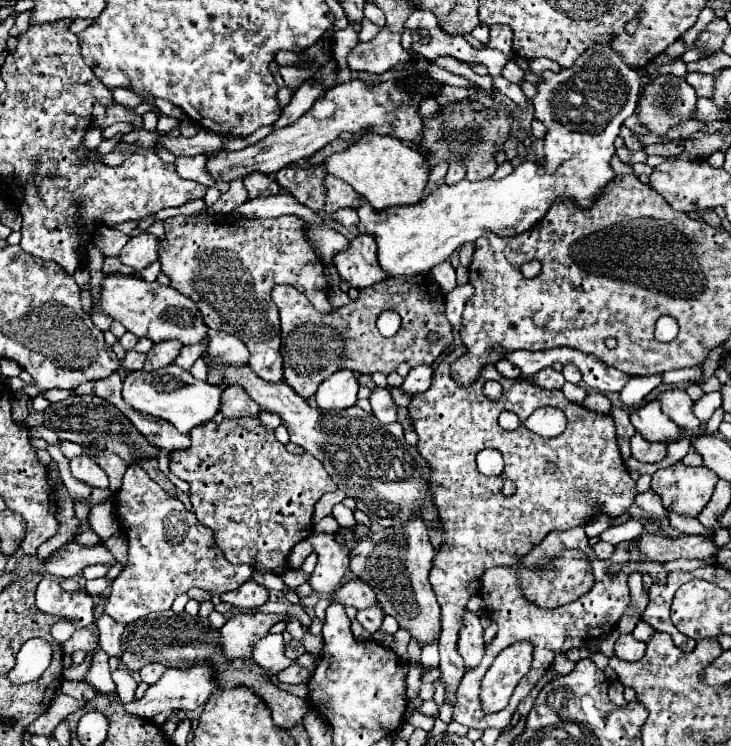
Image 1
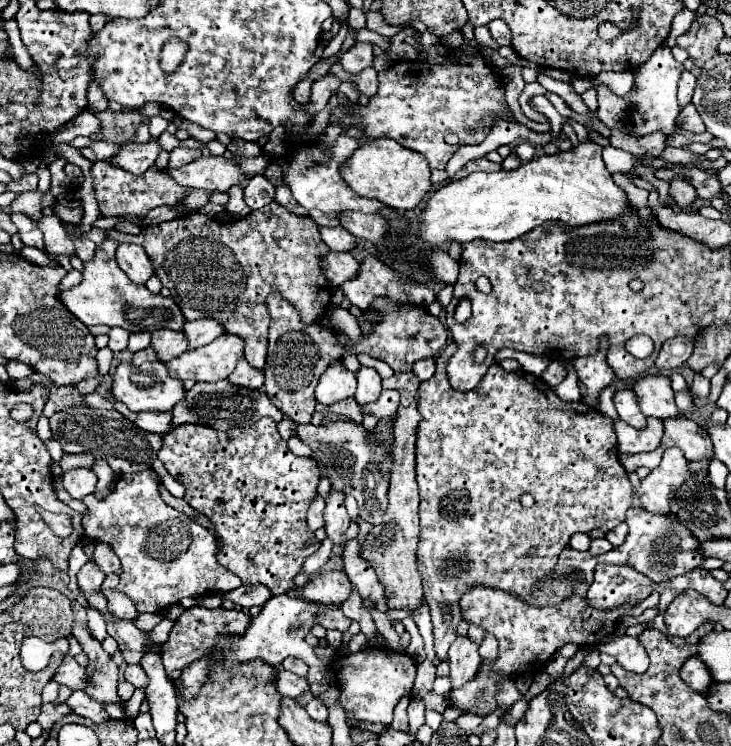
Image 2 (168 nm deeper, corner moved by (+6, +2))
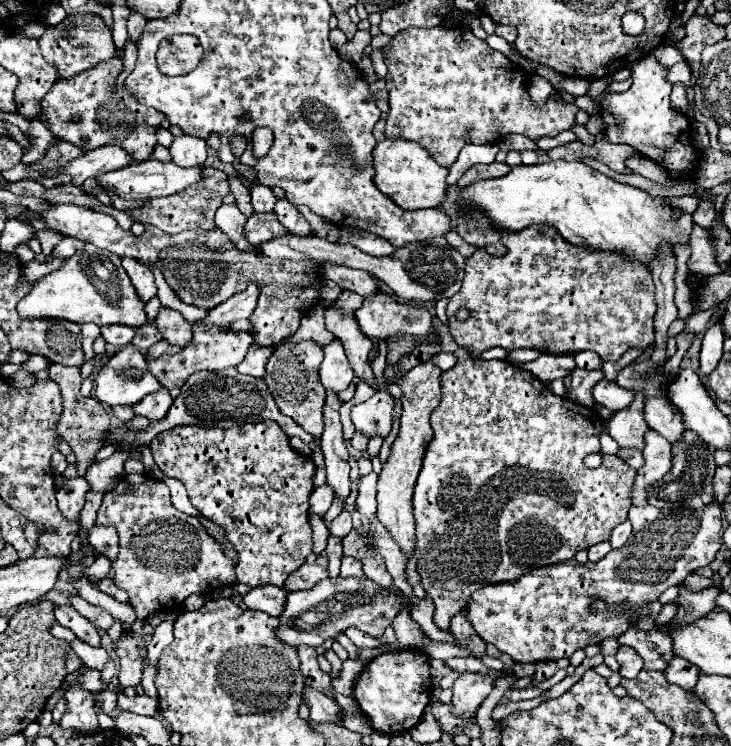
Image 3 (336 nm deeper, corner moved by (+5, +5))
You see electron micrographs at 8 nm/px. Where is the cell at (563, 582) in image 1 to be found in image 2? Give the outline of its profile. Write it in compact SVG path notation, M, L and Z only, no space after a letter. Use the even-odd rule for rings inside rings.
M449 343L443 353L437 357L437 371L429 381L423 381L419 385L417 391L417 405L419 405L419 413L421 413L421 421L417 427L417 483L419 483L419 491L421 491L421 503L419 503L419 517L421 517L421 541L419 541L419 551L417 551L417 563L419 563L419 573L423 577L423 589L425 589L425 601L431 609L431 621L433 621L433 635L435 635L435 653L441 661L447 661L447 651L449 645L455 641L457 637L457 625L463 619L461 617L461 607L459 607L459 599L461 595L467 591L467 587L481 583L481 585L491 585L491 587L499 587L507 593L511 593L515 599L527 603L527 605L537 605L537 607L547 607L547 605L559 605L561 601L569 599L579 583L579 575L565 575L565 577L557 577L555 575L555 565L557 559L563 551L563 547L569 543L569 537L577 531L581 533L589 533L591 529L603 529L609 531L613 527L617 527L619 523L625 521L625 513L631 507L631 483L629 477L623 469L623 465L619 463L617 457L617 437L615 437L615 429L613 429L613 421L605 415L601 415L597 409L593 409L591 405L583 403L583 401L563 401L557 397L557 393L537 375L525 373L525 371L517 371L517 373L509 373L503 371L501 365L491 365L491 369L487 369L483 381L479 381L479 385L467 393L459 393L455 389L451 389L447 375L445 375L445 365L449 361L449 357L457 351L455 343ZM523 493L531 493L535 497L535 505L531 509L525 509L519 503L519 497Z

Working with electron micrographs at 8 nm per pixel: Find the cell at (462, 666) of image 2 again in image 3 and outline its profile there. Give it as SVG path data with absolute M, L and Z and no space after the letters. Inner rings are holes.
M464 672L452 686L454 690L452 714L464 720L476 718L478 708L482 706L486 696L492 692L492 688L494 688L494 680L480 674Z

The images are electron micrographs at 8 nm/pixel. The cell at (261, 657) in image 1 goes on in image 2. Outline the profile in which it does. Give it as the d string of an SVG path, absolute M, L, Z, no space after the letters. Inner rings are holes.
M277 667L277 675L275 675L275 681L273 683L275 683L275 687L277 687L277 691L281 695L291 697L291 699L295 699L297 695L301 695L301 693L305 693L309 689L307 679L297 677L297 675L285 671L283 667Z

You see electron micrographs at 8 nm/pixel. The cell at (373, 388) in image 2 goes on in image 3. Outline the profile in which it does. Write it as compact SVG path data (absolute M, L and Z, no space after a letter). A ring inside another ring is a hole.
M330 304L324 310L324 320L326 320L326 330L330 330L344 344L346 356L356 376L370 382L374 378L374 372L372 372L372 366L368 364L368 354L374 342L360 332L354 316L342 314L342 310L338 310L334 304Z

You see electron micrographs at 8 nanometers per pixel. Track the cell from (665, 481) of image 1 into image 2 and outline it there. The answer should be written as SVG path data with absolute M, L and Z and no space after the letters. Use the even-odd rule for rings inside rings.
M675 447L665 449L661 465L655 467L641 481L639 495L641 495L643 507L651 513L671 515L675 493L687 485L689 477L691 477L691 471L683 453Z

